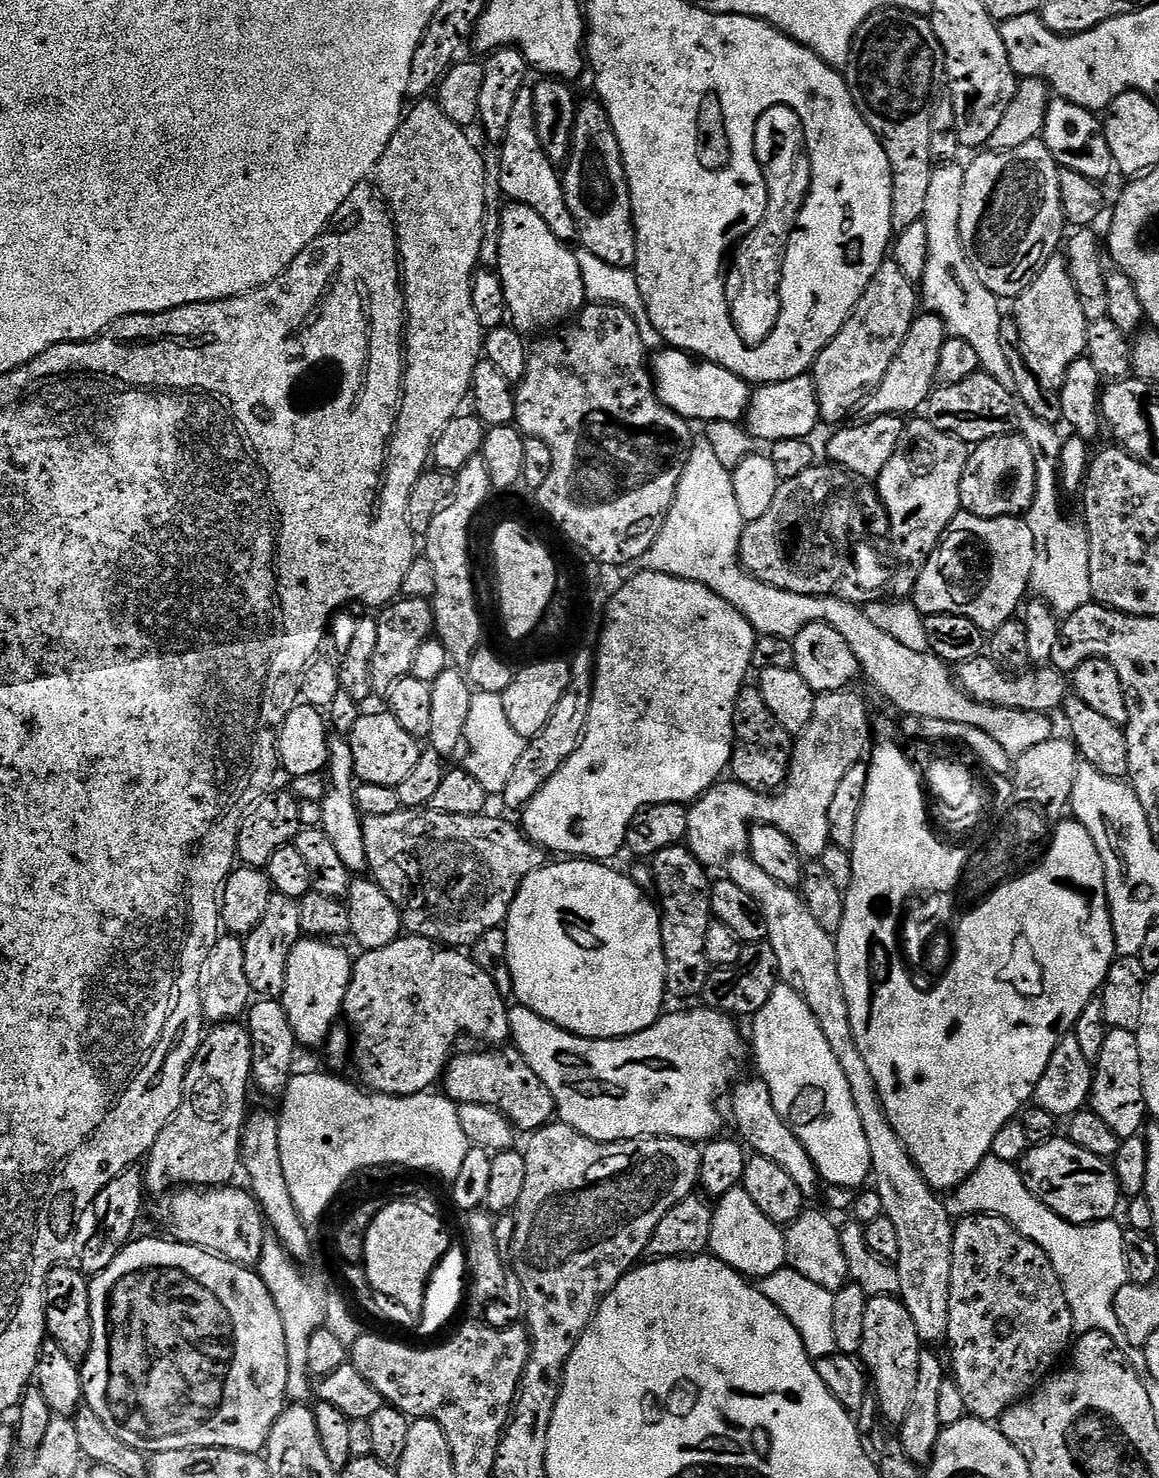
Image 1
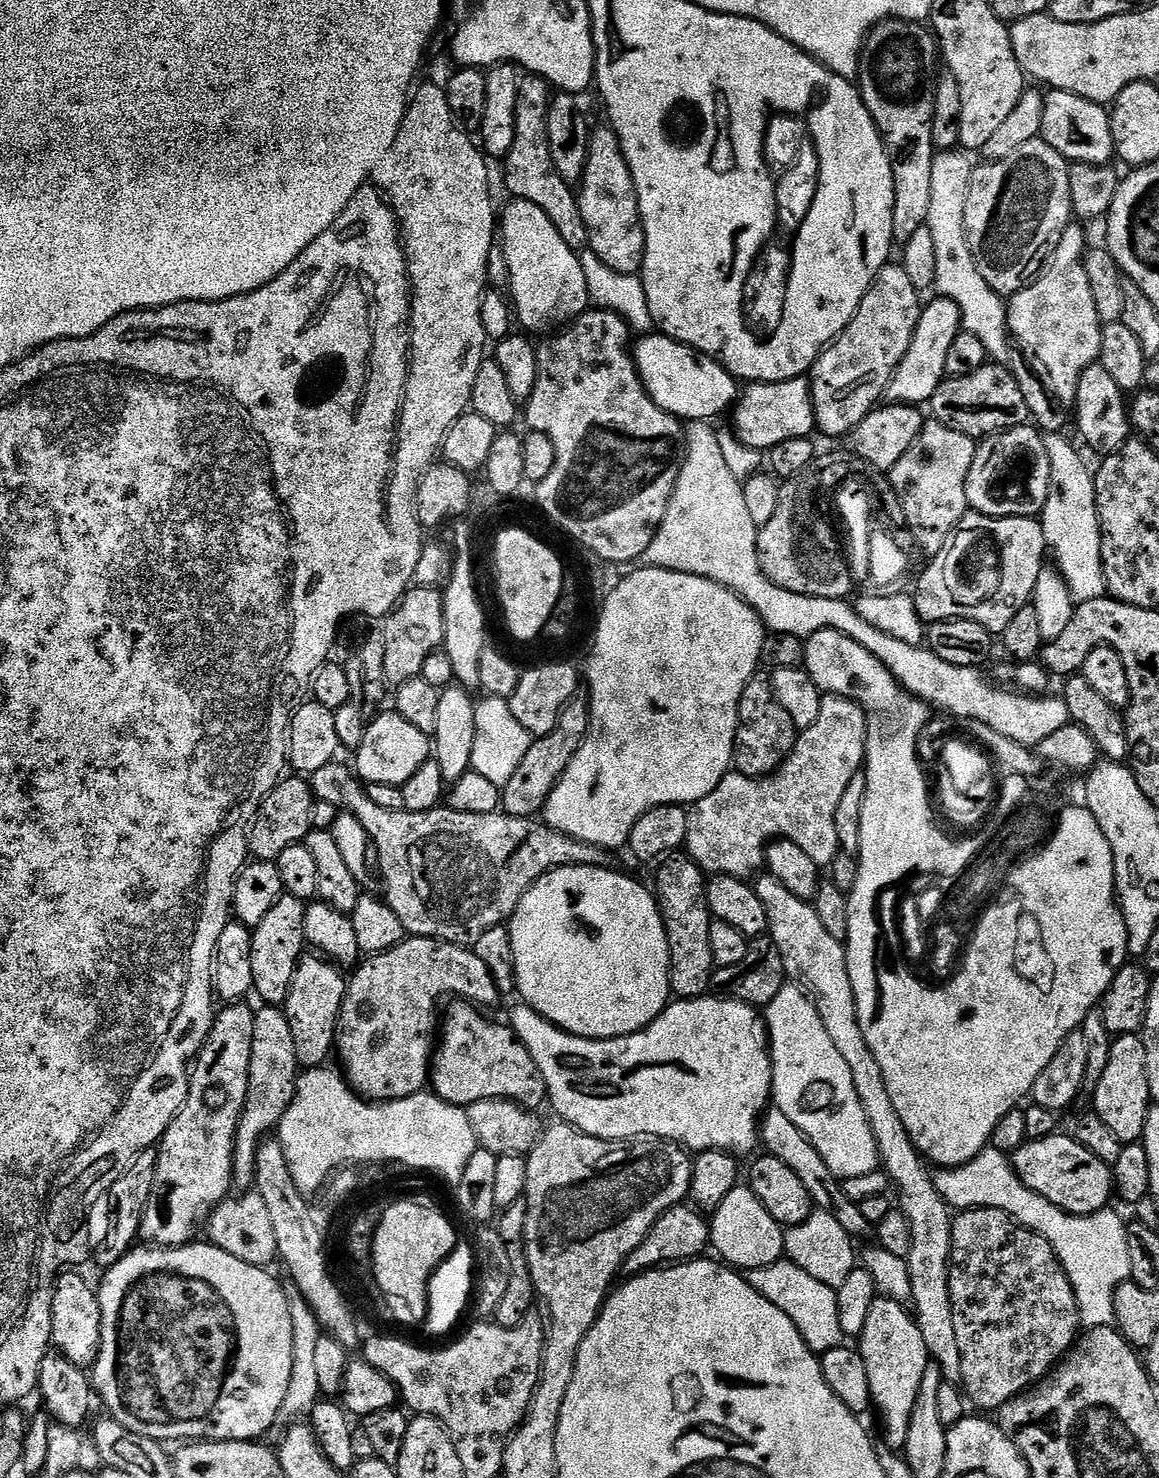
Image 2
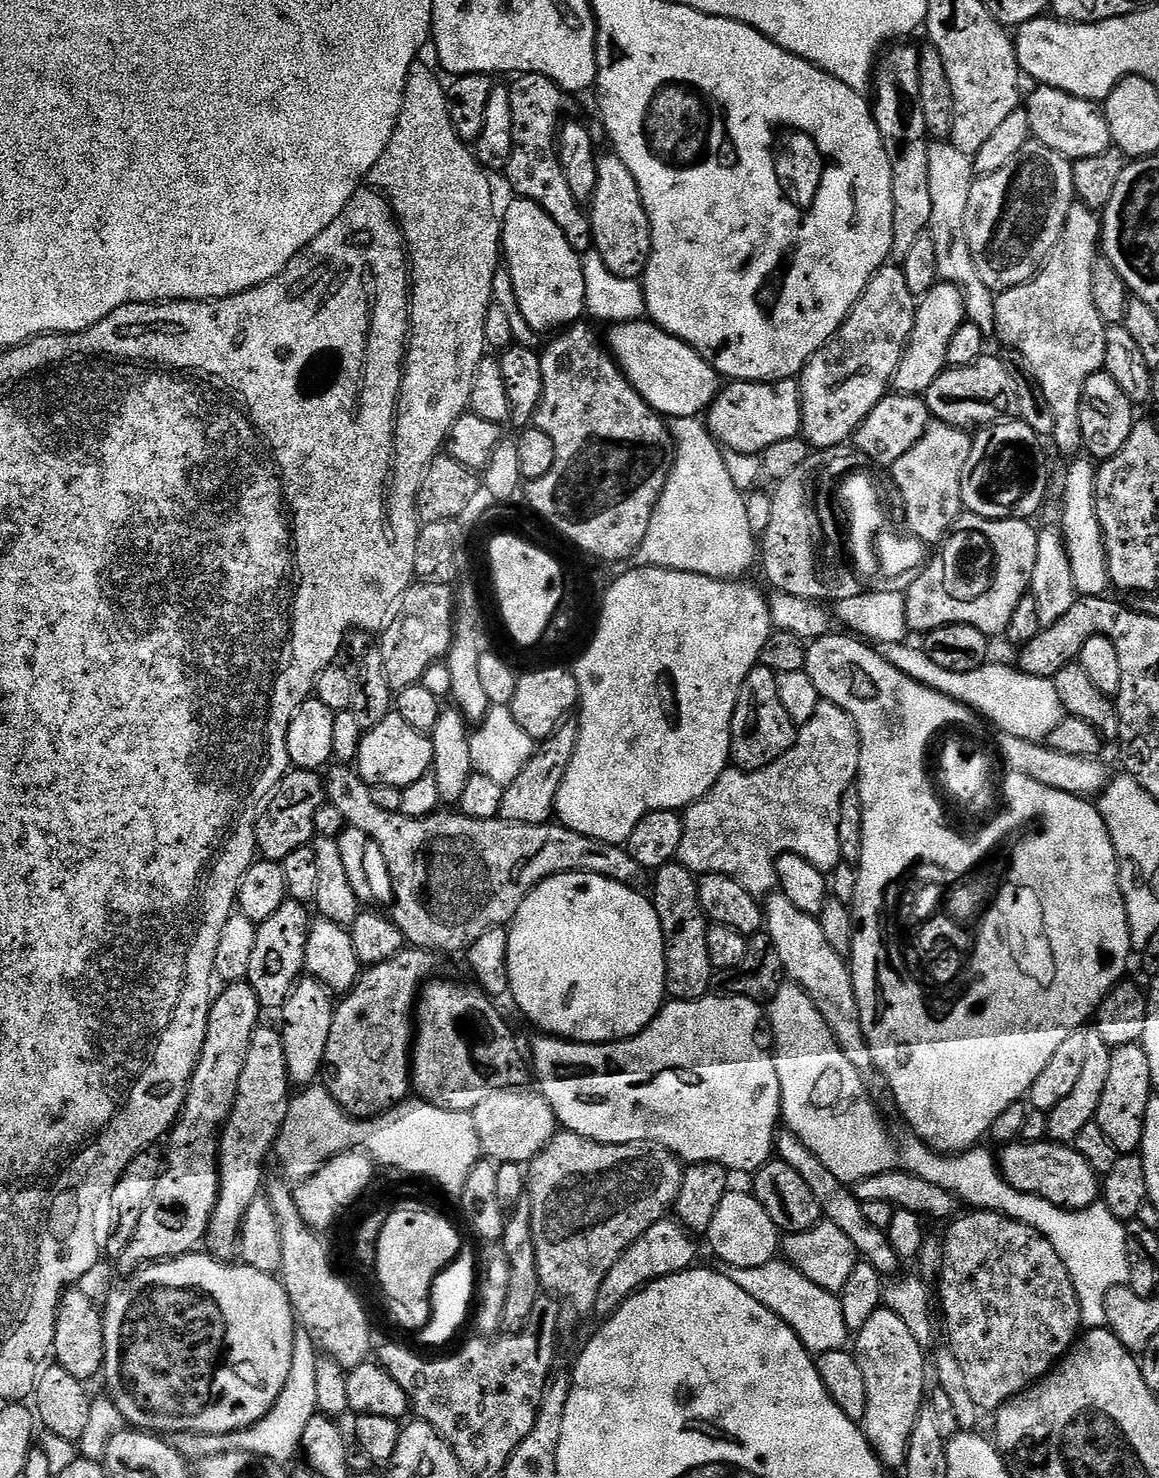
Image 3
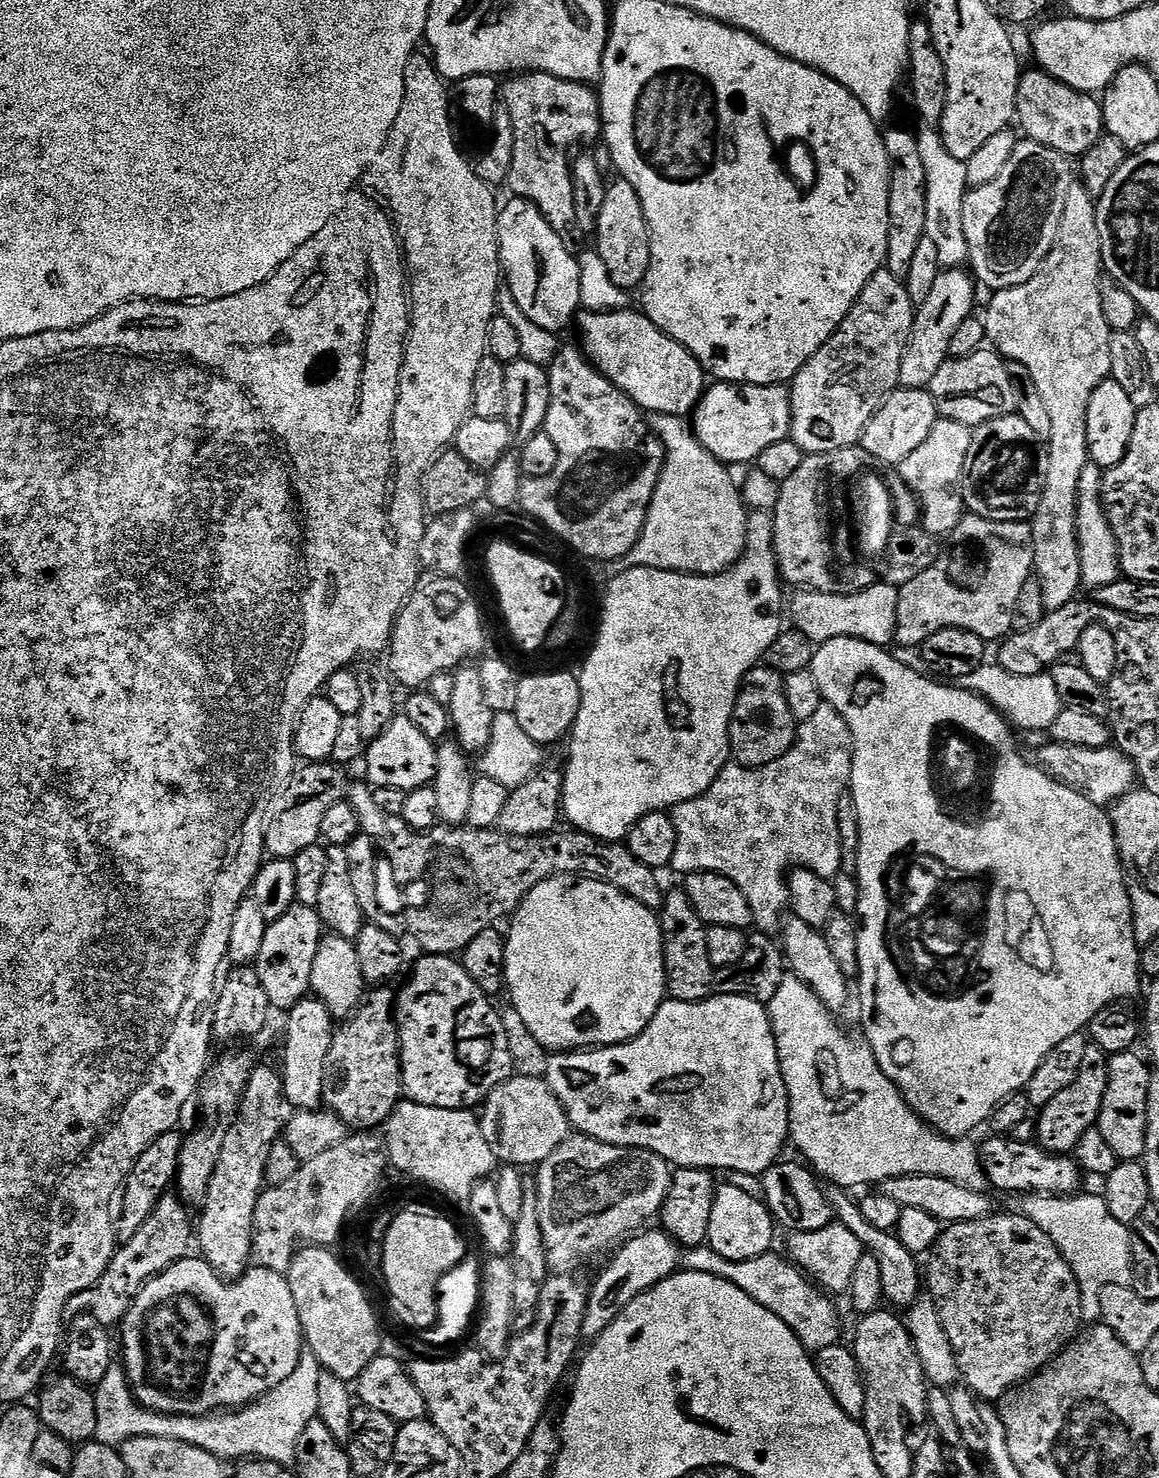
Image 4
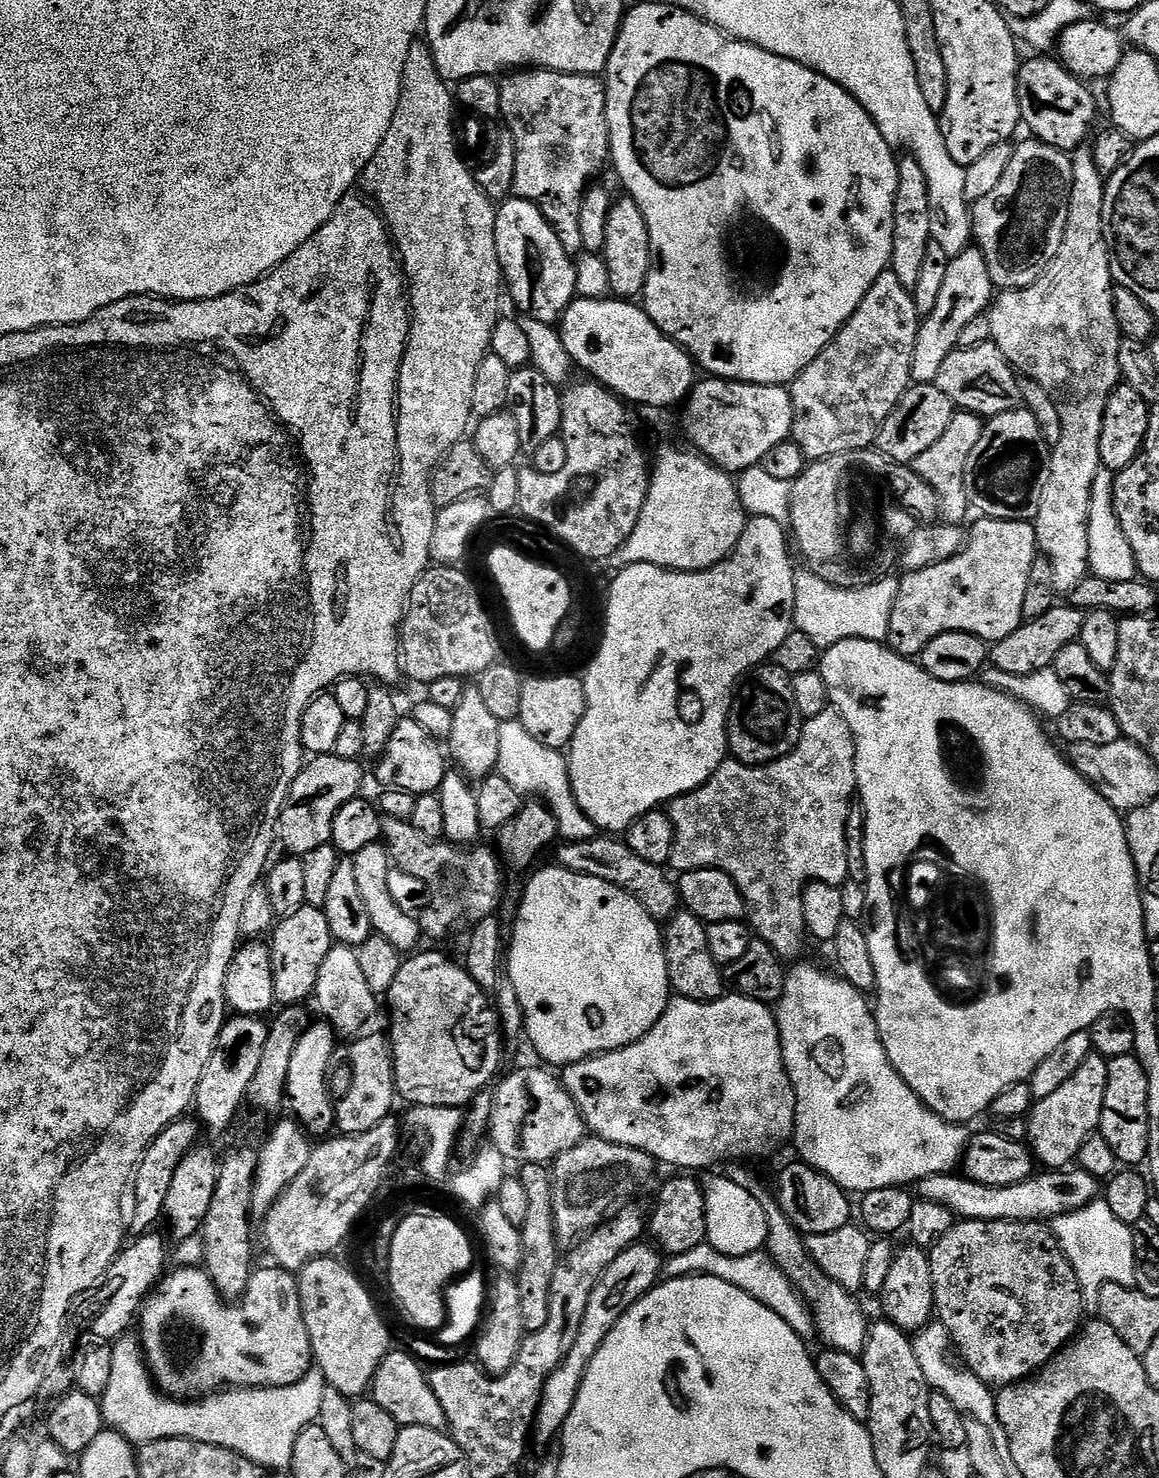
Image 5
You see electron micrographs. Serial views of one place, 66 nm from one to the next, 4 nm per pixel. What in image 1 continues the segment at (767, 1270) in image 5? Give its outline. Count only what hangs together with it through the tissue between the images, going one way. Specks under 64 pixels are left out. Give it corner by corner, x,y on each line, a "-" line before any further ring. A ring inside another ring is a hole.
789,1266
779,1268
774,1274
763,1277
759,1281
758,1287
763,1296
770,1298
770,1302
774,1302
774,1306
778,1306
778,1310
782,1310
782,1314
790,1322
790,1326
794,1326
794,1330
798,1330
808,1355
812,1357
813,1361
838,1352
836,1331
834,1330
833,1292
818,1286
810,1278
804,1278
802,1274

